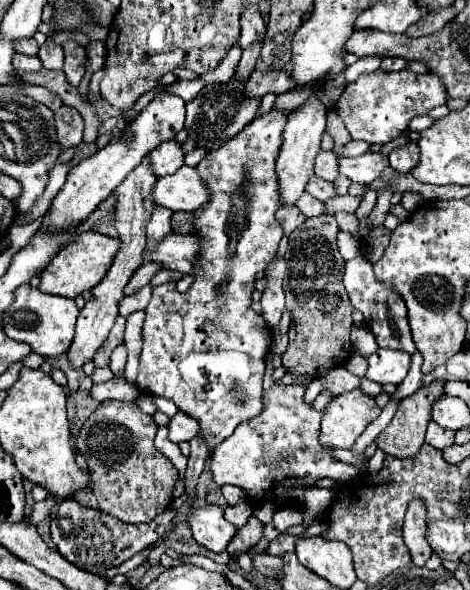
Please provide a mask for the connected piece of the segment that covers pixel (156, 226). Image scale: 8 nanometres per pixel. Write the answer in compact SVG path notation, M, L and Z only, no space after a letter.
M157 206L153 208L153 214L147 222L147 242L149 244L155 244L155 240L161 240L165 234L171 232L171 210L169 208L163 208L163 206Z

